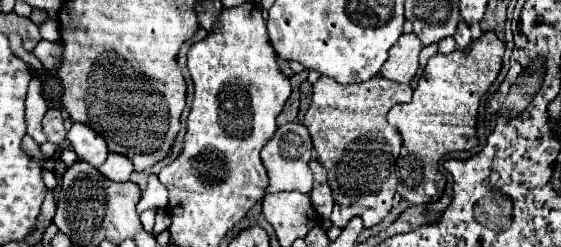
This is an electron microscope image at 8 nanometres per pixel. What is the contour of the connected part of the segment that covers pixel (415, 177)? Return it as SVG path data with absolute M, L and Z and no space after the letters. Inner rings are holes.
M487 31L487 33L483 33L483 35L481 35L481 37L479 37L479 39L475 39L475 41L473 41L473 45L471 45L471 49L469 49L469 53L467 53L467 55L465 55L465 53L461 53L461 51L453 51L453 53L449 53L449 55L433 55L433 57L431 57L431 59L429 59L429 63L427 63L427 67L425 67L425 71L423 71L423 75L421 75L421 79L419 79L419 85L417 85L417 89L415 89L415 91L413 91L413 101L411 101L411 103L405 103L405 105L397 105L397 107L393 107L393 109L391 109L391 111L389 111L389 115L387 115L387 121L389 121L389 123L391 123L391 125L393 125L393 127L397 127L397 129L399 129L399 131L401 131L401 137L403 137L403 147L401 147L401 155L399 155L399 159L397 159L397 193L399 193L399 195L401 195L401 197L403 197L403 199L405 199L405 201L407 201L407 203L411 203L411 205L421 205L421 203L429 203L429 199L431 199L431 201L433 201L433 199L437 199L437 197L441 197L441 193L443 193L443 189L445 189L445 183L447 183L447 181L445 181L445 175L443 175L443 173L441 173L441 169L439 169L439 161L441 161L441 157L443 157L443 155L447 155L447 153L453 153L453 151L469 151L469 149L473 149L473 147L475 147L475 145L477 145L477 143L479 143L479 141L477 141L477 109L479 109L479 101L481 101L481 97L483 97L483 95L485 95L485 91L487 91L487 89L489 89L489 87L491 87L491 83L493 83L493 81L495 81L495 77L497 77L497 75L499 75L499 71L501 71L501 65L503 65L503 53L505 53L505 43L503 43L503 41L501 41L501 39L499 39L499 37L497 37L497 35L495 35L495 33L493 33L493 31ZM427 181L435 181L435 185L437 185L437 197L429 197L429 195L425 195L425 191L423 191L423 185L425 185L425 183L427 183Z

